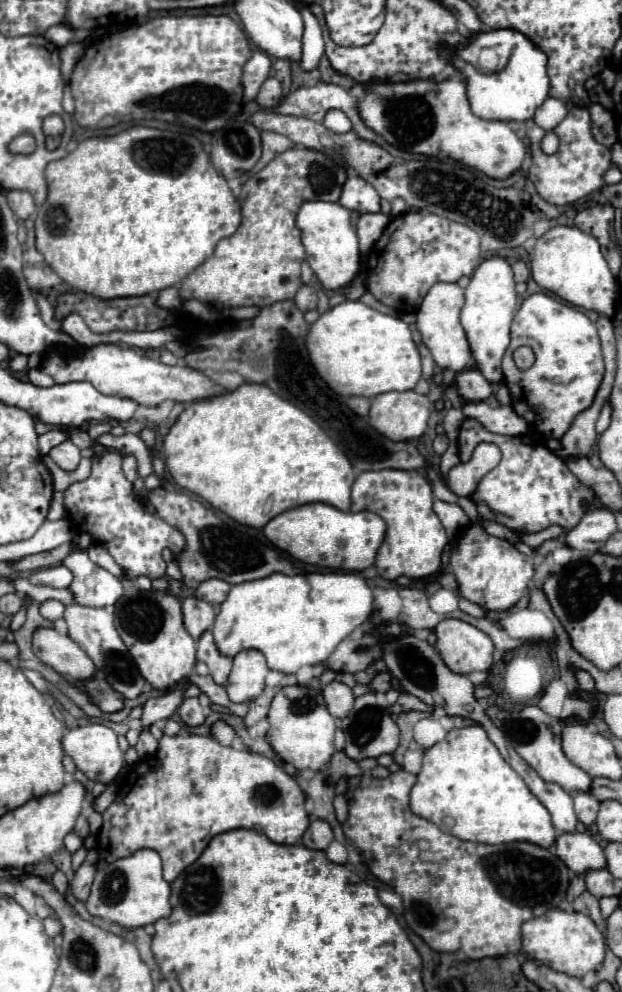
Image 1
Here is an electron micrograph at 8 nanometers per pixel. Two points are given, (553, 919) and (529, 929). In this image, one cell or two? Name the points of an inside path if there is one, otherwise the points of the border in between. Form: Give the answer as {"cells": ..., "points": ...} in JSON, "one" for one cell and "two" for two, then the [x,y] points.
{"cells":"one","points":[[545,926]]}

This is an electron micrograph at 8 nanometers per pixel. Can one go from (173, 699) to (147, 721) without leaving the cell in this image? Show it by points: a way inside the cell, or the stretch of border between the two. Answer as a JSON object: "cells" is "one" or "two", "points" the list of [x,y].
{"cells":"one","points":[[161,711]]}

